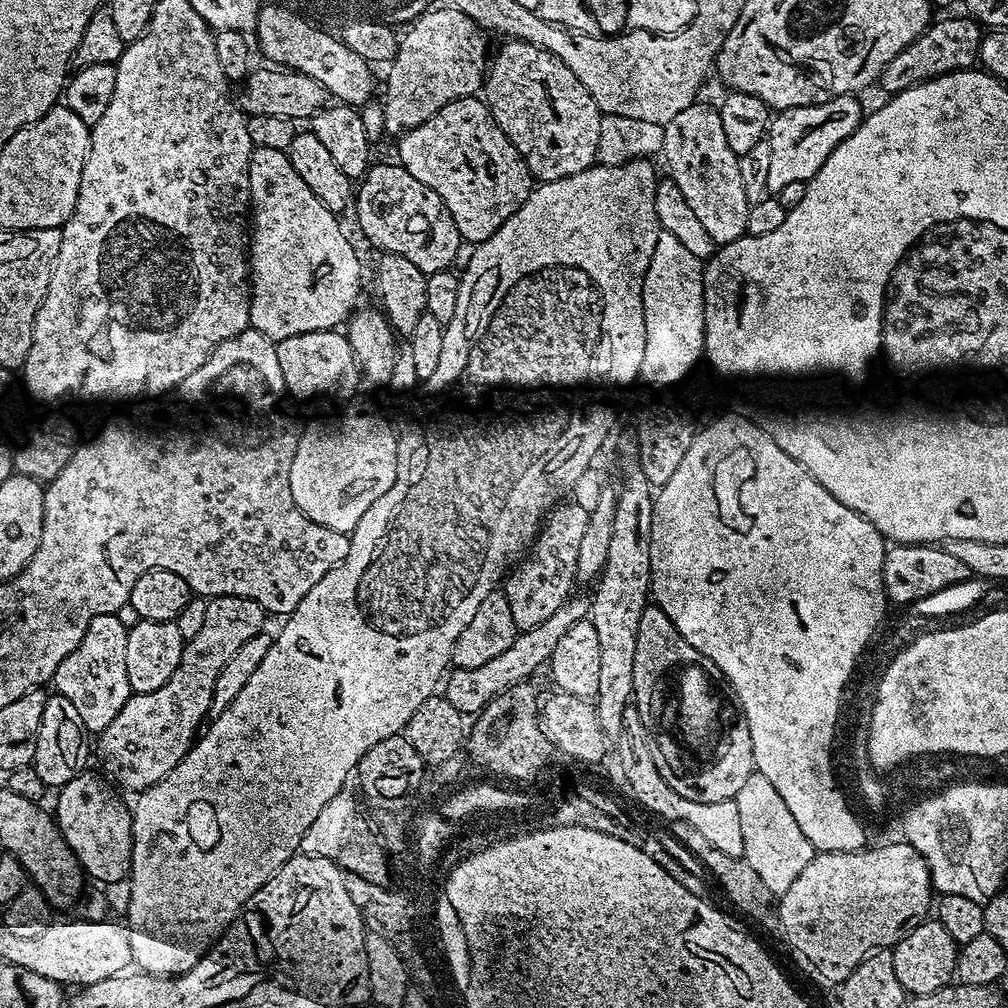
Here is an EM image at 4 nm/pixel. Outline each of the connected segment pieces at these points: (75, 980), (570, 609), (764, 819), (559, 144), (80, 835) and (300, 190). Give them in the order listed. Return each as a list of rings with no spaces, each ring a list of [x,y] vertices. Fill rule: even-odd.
[[[87,918],[72,920],[69,924],[49,922],[46,930],[35,938],[20,938],[18,966],[34,974],[42,974],[42,978],[50,978],[61,986],[85,986],[103,979],[114,979],[128,968],[127,964],[133,963],[132,947],[127,927],[123,923],[108,923],[107,919]]]
[[[569,595],[546,622],[542,622],[533,628],[525,628],[517,631],[516,640],[498,658],[490,658],[486,666],[477,668],[456,668],[449,671],[446,676],[446,683],[442,688],[444,699],[448,700],[450,706],[454,706],[461,714],[479,714],[498,694],[505,692],[507,688],[512,688],[515,684],[527,681],[542,664],[547,665],[554,654],[554,646],[558,646],[558,641],[574,626],[574,622],[585,619],[590,612],[590,600],[587,595]]]
[[[753,771],[736,795],[735,801],[744,838],[743,859],[762,879],[773,897],[784,896],[786,890],[794,884],[795,878],[798,878],[815,856],[815,848],[799,829],[798,822],[795,822],[778,790],[760,772]]]
[[[505,39],[503,43],[496,57],[493,60],[491,57],[482,83],[482,99],[492,113],[492,122],[499,135],[515,148],[537,181],[561,180],[593,167],[597,163],[598,126],[602,113],[586,86],[582,86],[582,82],[574,78],[574,70],[554,58],[554,54],[521,40]]]
[[[83,771],[68,781],[57,793],[54,818],[68,848],[81,864],[81,869],[100,884],[125,879],[132,862],[131,809],[116,798],[112,800],[99,780]]]
[[[253,147],[250,152],[250,159],[246,169],[246,196],[252,199],[252,216],[256,219],[256,225],[250,228],[250,243],[246,248],[246,259],[250,269],[250,299],[248,302],[248,323],[254,331],[260,332],[268,340],[277,342],[282,339],[290,338],[291,335],[304,334],[306,331],[326,331],[335,329],[344,318],[345,320],[353,313],[352,306],[356,302],[356,278],[360,270],[356,262],[356,252],[348,245],[346,237],[340,233],[340,228],[336,225],[337,217],[327,208],[326,205],[318,202],[314,194],[298,178],[294,166],[290,166],[287,151],[278,148],[258,148]]]

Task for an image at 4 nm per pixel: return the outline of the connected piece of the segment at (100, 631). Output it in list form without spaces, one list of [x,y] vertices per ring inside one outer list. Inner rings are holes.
[[[102,614],[90,621],[76,649],[70,654],[66,654],[66,658],[62,658],[62,662],[54,670],[50,681],[51,687],[56,687],[54,688],[55,695],[66,698],[69,709],[74,713],[85,733],[100,734],[106,730],[106,726],[109,726],[110,722],[118,717],[118,712],[126,706],[128,698],[133,695],[130,682],[126,678],[127,637],[128,629],[124,628],[121,622],[118,622],[116,615]]]

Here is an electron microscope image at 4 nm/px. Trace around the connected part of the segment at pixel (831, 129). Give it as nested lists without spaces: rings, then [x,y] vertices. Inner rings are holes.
[[[855,95],[839,96],[830,102],[812,104],[796,111],[780,110],[771,117],[766,139],[770,146],[770,171],[766,178],[769,193],[779,194],[789,182],[810,182],[826,158],[860,125],[862,111]]]

